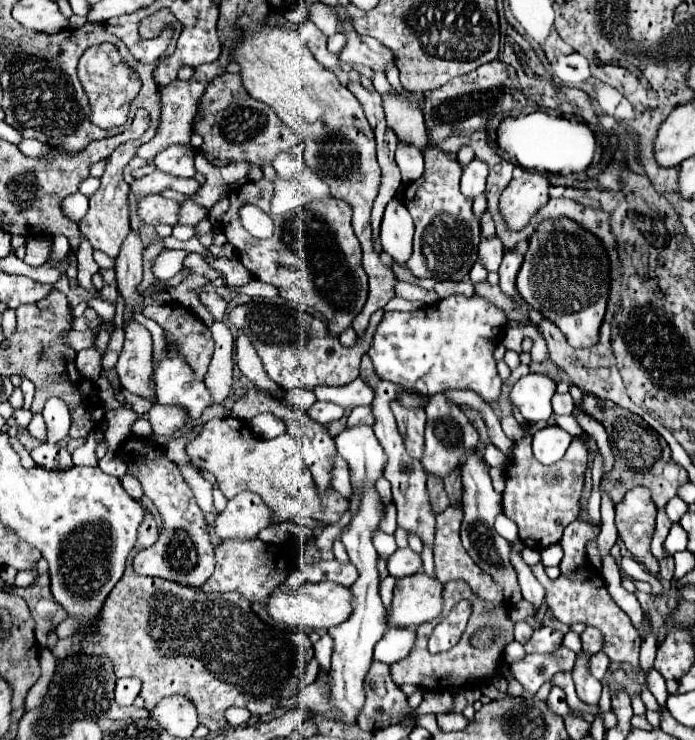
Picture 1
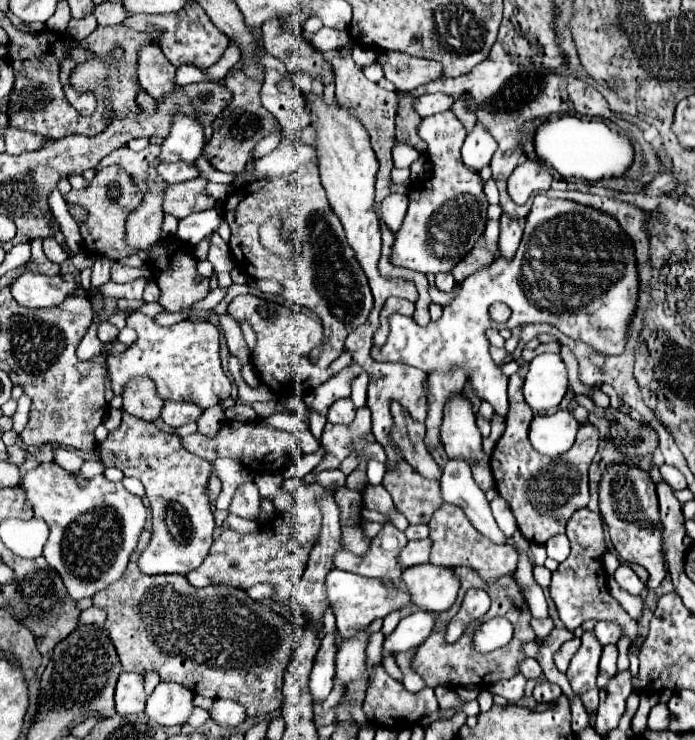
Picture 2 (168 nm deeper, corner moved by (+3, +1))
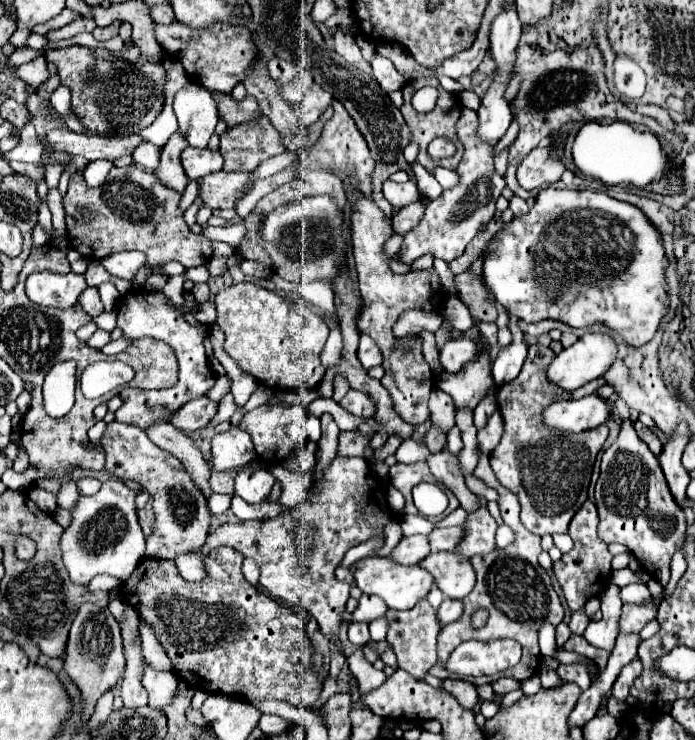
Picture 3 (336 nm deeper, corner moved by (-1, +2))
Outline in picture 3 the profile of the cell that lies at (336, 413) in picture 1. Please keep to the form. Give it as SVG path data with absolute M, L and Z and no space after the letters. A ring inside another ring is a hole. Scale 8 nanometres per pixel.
M348 390L346 396L340 402L348 412L352 412L354 416L362 416L362 418L370 418L376 412L376 404L370 396L366 396L366 392L360 390Z

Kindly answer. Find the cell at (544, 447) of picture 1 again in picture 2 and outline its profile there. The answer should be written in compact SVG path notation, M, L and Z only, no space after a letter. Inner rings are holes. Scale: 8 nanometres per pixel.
M570 409L550 415L536 415L530 425L530 443L538 453L558 457L572 447L578 427L580 423L572 417Z

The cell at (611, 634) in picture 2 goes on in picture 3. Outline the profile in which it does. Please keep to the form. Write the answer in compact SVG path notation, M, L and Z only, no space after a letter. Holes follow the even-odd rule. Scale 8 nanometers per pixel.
M654 600L644 604L624 604L620 616L620 632L640 632L650 620L656 618Z

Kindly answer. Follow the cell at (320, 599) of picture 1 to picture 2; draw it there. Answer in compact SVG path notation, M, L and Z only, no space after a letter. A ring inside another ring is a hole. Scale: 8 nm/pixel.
M332 569L326 575L326 599L328 599L328 609L334 611L336 617L336 625L342 637L350 637L356 633L358 627L368 627L374 619L386 617L390 611L394 609L402 609L404 605L408 605L410 597L402 591L402 589L394 589L388 591L380 579L370 579L370 577L362 577L362 575L354 575L348 571L338 571Z

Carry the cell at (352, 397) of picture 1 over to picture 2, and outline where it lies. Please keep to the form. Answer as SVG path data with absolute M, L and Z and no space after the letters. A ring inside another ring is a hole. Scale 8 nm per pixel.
M360 373L354 381L352 381L352 393L350 393L350 399L356 407L362 407L366 405L366 387L368 387L368 375L366 373Z

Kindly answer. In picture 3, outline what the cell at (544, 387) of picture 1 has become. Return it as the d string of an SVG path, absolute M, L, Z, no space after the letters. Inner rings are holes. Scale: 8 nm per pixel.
M588 332L576 344L572 344L570 348L564 348L554 358L554 362L548 368L548 378L554 384L562 386L564 390L576 390L576 388L588 384L590 380L596 380L596 378L604 376L614 360L616 360L616 342L614 342L614 338L610 334L602 334L602 332Z

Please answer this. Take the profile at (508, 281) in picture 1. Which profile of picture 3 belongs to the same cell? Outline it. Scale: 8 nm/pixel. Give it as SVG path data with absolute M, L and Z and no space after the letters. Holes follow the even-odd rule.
M512 196L512 198L510 198L510 208L512 208L514 216L526 214L526 212L530 210L530 206L532 206L532 200L522 200L520 196Z

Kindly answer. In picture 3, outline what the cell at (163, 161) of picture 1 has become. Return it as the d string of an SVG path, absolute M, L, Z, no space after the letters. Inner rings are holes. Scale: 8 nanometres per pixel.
M188 82L176 92L172 108L188 144L194 148L206 148L220 120L212 94L200 84Z

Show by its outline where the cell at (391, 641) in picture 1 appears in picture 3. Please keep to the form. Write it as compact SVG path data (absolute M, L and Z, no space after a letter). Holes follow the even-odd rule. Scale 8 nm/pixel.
M446 598L438 608L438 620L440 620L440 624L450 624L450 622L458 620L462 616L462 612L464 612L462 600Z

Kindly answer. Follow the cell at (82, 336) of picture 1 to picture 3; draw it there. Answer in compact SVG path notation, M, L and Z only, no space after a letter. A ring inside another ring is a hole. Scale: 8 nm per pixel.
M96 330L92 336L90 336L90 340L86 342L90 348L96 348L96 350L100 350L102 346L106 346L110 342L110 334L108 332L104 332L104 330Z

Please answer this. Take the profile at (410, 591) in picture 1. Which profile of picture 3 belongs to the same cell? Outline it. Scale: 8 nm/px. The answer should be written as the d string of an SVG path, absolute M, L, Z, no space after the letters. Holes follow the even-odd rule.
M434 552L420 562L432 576L444 596L462 600L476 584L476 574L466 556L460 552Z

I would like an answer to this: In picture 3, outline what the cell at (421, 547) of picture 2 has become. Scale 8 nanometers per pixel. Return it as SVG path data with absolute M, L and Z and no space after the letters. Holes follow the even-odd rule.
M462 526L456 528L436 528L430 534L430 546L432 552L442 552L442 550L454 550L458 546L458 540L462 540L464 532Z

